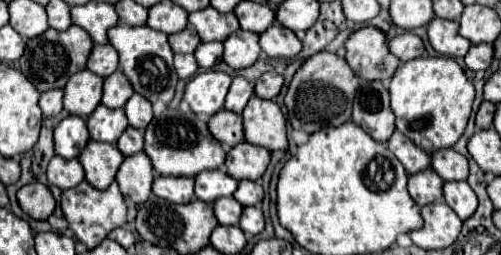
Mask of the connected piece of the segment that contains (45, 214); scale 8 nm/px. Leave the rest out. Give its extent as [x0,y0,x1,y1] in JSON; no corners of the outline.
[17,182,55,220]

